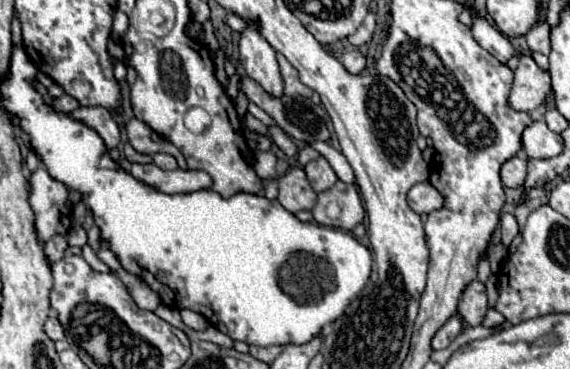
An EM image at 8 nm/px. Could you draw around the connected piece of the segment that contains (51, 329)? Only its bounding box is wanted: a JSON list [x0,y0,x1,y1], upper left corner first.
[44,312,64,340]

